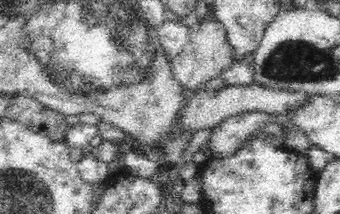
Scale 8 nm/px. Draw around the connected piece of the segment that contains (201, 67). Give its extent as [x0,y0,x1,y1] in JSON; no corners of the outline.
[170,20,235,92]

